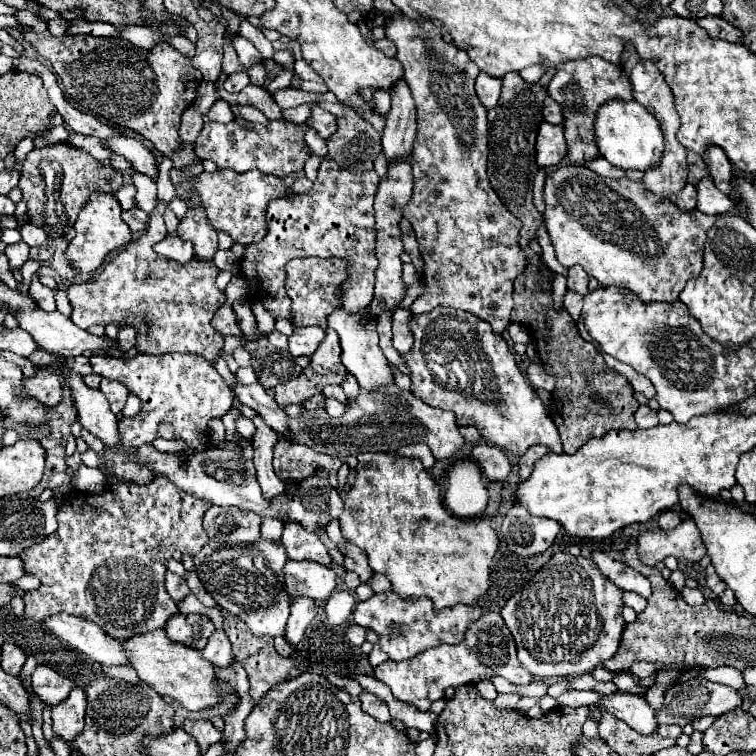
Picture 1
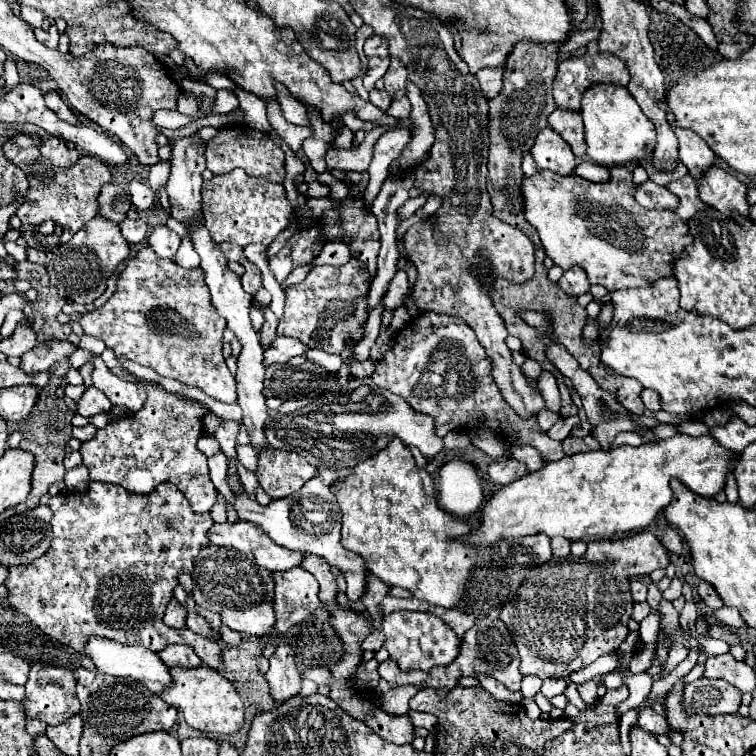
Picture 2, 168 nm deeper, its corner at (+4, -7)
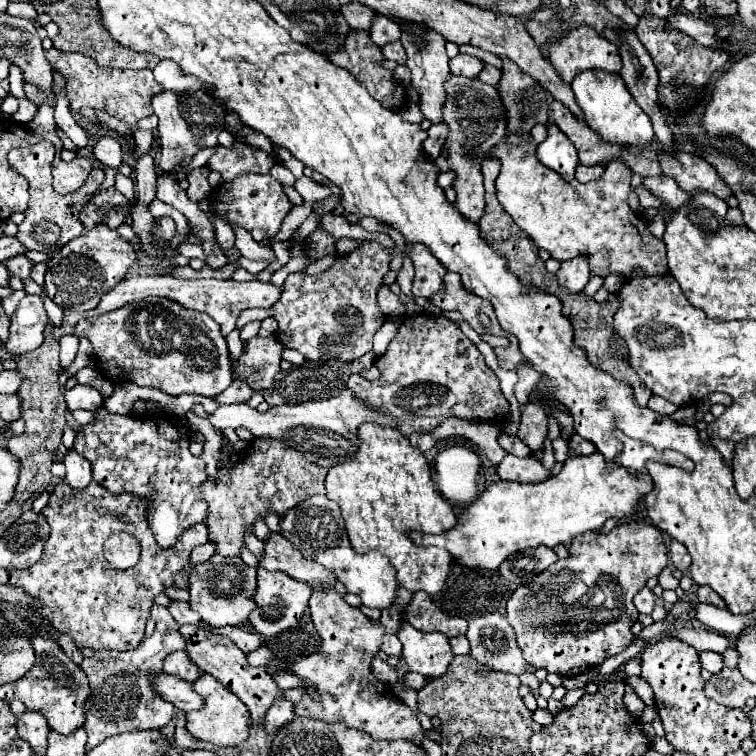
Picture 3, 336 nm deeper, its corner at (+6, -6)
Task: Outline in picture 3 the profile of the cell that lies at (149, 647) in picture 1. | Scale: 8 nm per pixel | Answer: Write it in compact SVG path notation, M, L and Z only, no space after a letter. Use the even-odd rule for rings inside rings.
M203 673L195 683L195 691L203 695L207 707L203 711L191 711L187 713L187 731L201 741L209 741L219 747L237 747L249 737L249 711L243 701L239 701L231 691L227 691L213 675Z

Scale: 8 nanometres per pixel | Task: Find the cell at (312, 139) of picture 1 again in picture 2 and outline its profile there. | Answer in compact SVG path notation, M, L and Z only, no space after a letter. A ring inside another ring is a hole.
M275 84L277 88L277 102L281 104L281 110L283 110L283 118L287 120L287 122L293 122L293 124L297 124L297 126L307 126L307 128L311 128L311 122L307 120L307 110L305 110L305 106L301 104L301 102L297 102L293 96L289 96L289 92L283 88L285 84Z

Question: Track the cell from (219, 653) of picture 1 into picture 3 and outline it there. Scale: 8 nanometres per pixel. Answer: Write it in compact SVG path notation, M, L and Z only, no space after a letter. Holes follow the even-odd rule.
M171 599L169 605L167 605L167 609L169 609L169 613L173 615L173 619L175 619L179 625L187 625L187 623L197 623L197 621L199 621L199 615L195 615L195 611L191 611L185 601Z

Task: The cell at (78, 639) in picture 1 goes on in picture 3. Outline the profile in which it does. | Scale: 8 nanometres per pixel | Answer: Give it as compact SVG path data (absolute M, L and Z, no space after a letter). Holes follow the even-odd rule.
M159 673L153 677L153 683L155 683L155 689L163 693L163 697L167 697L169 703L173 703L183 713L203 709L205 705L203 697L193 691L193 685L183 683L183 679L171 679L171 675Z

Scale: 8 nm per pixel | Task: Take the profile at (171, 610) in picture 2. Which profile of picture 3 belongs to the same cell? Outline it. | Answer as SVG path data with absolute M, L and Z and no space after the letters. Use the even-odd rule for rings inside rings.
M153 605L151 615L147 619L145 637L133 651L95 651L93 657L85 657L81 669L85 671L91 687L91 695L87 699L87 721L85 731L89 735L87 749L99 745L107 737L121 735L127 731L141 729L163 729L173 717L173 705L167 703L153 687L151 677L161 671L163 659L183 649L183 637L179 635L179 625L171 619L171 613L163 605Z

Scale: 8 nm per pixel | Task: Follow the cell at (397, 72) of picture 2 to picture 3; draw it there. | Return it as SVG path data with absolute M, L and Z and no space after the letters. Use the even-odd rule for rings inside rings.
M401 41L387 43L387 45L383 47L383 55L385 55L385 59L393 59L393 61L397 61L397 63L405 63L405 61L407 61Z

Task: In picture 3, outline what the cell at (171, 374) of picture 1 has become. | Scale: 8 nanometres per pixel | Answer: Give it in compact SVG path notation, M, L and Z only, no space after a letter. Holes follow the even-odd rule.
M105 407L95 411L95 421L85 425L73 443L73 449L85 455L85 459L93 467L93 479L103 485L105 489L113 493L133 493L143 495L153 501L153 505L147 509L147 523L155 535L155 541L159 547L169 549L177 543L181 533L189 529L195 523L203 523L207 517L207 503L203 503L203 497L199 495L199 483L207 479L205 463L199 457L193 457L189 451L189 431L181 425L181 419L177 417L163 417L163 415L105 415Z

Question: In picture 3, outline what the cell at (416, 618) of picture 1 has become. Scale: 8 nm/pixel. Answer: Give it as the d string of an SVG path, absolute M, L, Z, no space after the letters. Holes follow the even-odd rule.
M403 623L397 637L403 643L401 659L407 663L409 671L433 677L439 677L443 671L447 671L453 653L449 639L443 633L423 633L409 623Z

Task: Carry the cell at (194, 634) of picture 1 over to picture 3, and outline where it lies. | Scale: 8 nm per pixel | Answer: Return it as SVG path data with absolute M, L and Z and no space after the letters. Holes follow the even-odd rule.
M175 651L175 653L167 655L167 659L163 663L163 671L167 675L175 675L189 683L195 683L195 679L199 679L199 675L201 675L201 671L195 667L195 663L191 663L187 659L185 651Z

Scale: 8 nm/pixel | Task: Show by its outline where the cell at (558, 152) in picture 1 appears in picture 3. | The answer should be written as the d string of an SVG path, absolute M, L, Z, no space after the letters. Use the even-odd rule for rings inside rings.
M549 125L547 139L537 147L537 159L557 171L565 181L573 181L575 167L579 165L573 143L557 125Z

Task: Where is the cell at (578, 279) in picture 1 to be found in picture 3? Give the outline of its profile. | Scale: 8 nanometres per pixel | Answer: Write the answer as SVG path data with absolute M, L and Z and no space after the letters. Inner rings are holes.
M585 255L573 257L569 261L561 263L561 269L557 271L557 279L563 287L567 287L571 293L581 293L591 277L589 263Z

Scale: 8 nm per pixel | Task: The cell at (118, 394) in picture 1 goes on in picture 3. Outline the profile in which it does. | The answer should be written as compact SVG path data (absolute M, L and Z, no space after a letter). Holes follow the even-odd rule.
M75 385L73 389L65 391L65 403L69 411L75 409L87 409L87 411L97 411L103 405L103 397L97 389L87 387L87 385Z

